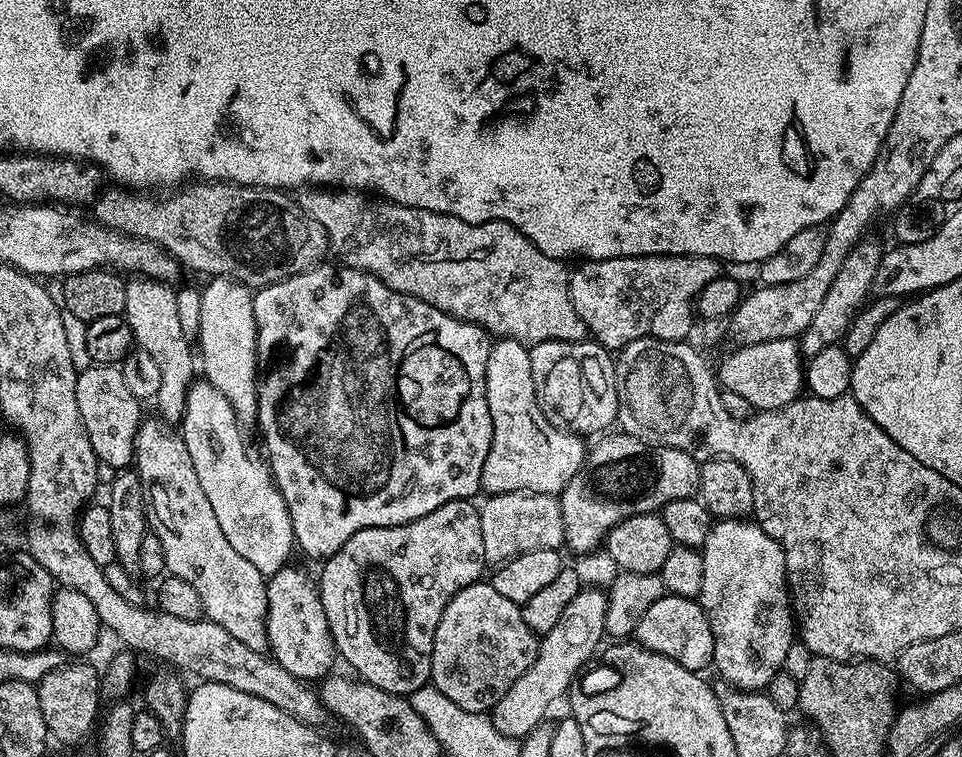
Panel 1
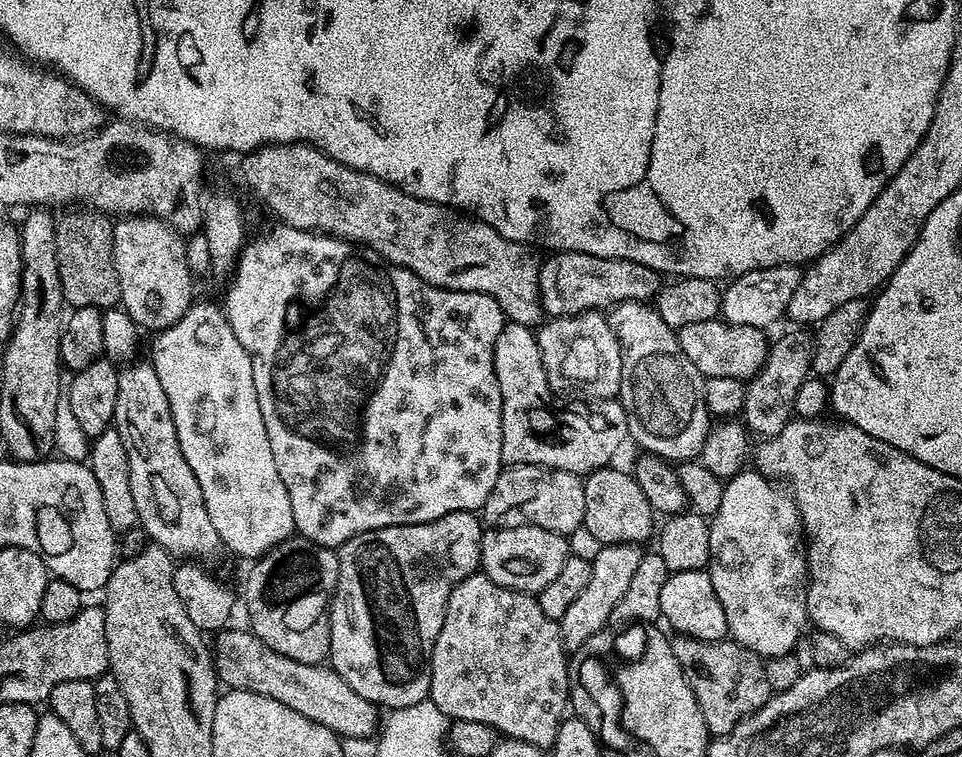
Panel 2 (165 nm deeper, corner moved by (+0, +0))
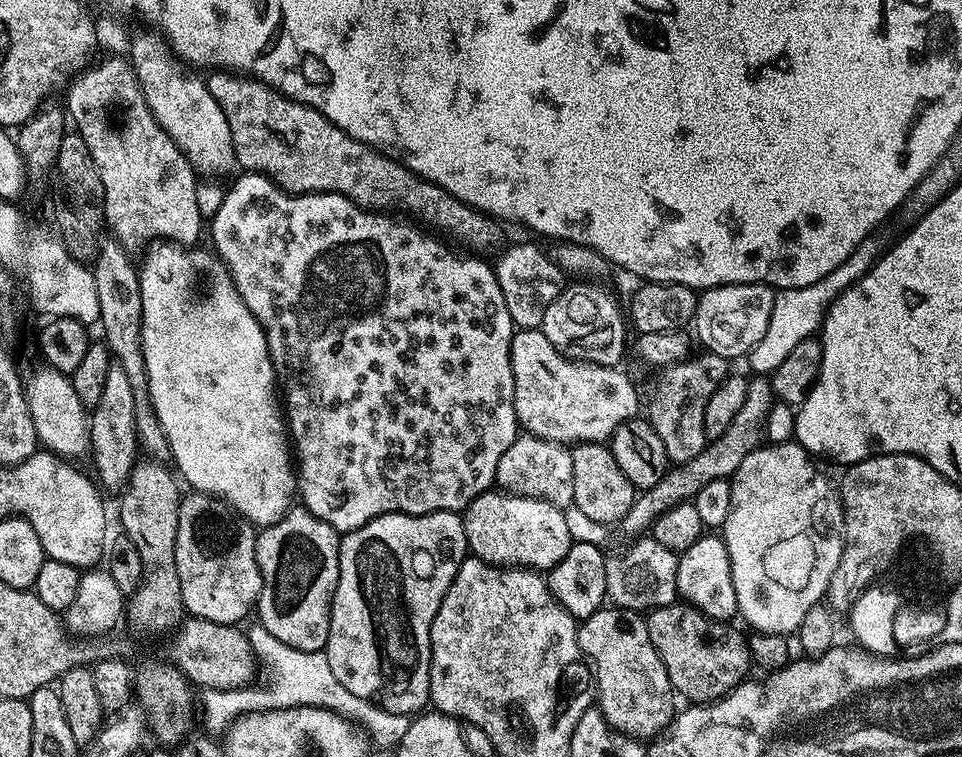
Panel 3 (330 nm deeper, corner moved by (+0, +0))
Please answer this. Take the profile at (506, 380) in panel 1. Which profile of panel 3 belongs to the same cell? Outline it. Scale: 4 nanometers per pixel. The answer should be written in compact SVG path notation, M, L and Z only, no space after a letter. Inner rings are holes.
M540 328L513 331L510 346L514 374L516 423L529 436L555 444L575 446L607 441L618 426L641 411L640 396L621 369L606 364L585 364L565 358Z

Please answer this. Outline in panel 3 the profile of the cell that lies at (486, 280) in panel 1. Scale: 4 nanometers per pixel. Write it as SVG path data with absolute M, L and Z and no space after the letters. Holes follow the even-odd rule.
M234 74L209 76L212 77L207 77L208 89L210 94L214 94L218 106L222 106L222 114L226 114L226 122L230 122L230 138L234 142L236 163L244 172L256 172L259 176L266 176L277 187L283 188L289 194L336 192L337 195L355 202L359 208L367 208L370 212L398 214L394 212L404 211L406 215L429 224L433 228L431 229L433 233L444 238L449 238L448 236L453 236L456 240L496 240L499 238L501 225L492 217L454 198L437 184L416 176L409 168L404 167L392 157L350 138L338 126L331 124L322 112L300 104L296 100L287 99L254 78L239 78Z

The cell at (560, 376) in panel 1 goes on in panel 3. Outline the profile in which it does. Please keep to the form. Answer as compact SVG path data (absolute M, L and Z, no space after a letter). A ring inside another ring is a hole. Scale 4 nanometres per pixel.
M576 282L565 287L544 315L542 330L563 356L585 364L619 365L624 356L626 316L616 300L596 282Z

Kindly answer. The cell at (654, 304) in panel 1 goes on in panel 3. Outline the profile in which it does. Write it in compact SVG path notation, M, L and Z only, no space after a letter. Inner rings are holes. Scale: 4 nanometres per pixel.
M516 244L506 249L500 261L495 261L494 271L502 298L506 298L506 310L510 310L510 318L517 329L540 328L546 310L566 287L565 272L536 244Z

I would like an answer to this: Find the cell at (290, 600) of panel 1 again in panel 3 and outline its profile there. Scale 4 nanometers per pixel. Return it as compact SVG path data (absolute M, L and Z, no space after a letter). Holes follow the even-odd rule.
M296 506L289 511L287 516L282 517L278 522L274 522L268 528L260 528L256 533L256 557L258 558L258 566L262 574L262 590L260 596L256 599L254 609L255 615L260 615L258 620L259 627L265 628L270 634L274 634L274 638L278 638L278 642L284 642L286 646L290 646L294 650L302 650L303 652L324 652L328 647L328 635L330 634L330 614L332 613L332 599L334 598L334 590L338 582L338 574L340 573L340 542L341 533L336 532L326 522L322 522L318 518L314 518L302 506Z

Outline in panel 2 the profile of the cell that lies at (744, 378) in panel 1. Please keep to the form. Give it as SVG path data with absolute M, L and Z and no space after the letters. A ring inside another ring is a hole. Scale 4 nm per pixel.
M723 318L682 326L676 334L682 354L698 366L705 378L738 378L745 382L758 375L767 360L770 340L764 336L765 329L729 324Z

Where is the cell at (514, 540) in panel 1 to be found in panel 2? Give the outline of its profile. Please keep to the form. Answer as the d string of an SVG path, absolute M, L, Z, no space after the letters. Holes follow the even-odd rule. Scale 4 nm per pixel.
M514 464L505 467L490 490L482 509L482 520L489 529L514 526L542 526L568 538L584 522L586 490L584 481L575 472L543 468L537 464Z

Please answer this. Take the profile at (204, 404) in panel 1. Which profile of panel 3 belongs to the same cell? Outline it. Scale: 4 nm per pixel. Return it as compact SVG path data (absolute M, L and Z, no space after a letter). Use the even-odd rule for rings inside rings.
M156 242L147 249L148 258L146 264L139 269L140 274L140 293L142 294L142 322L140 323L140 341L142 342L142 354L144 355L144 365L148 371L148 399L152 402L152 408L156 412L156 417L158 422L162 426L162 430L166 434L168 439L168 450L171 456L171 459L176 459L176 468L175 471L179 473L182 477L184 475L183 483L187 485L189 489L195 490L197 492L206 492L209 493L221 500L236 513L237 516L244 517L249 524L253 526L259 526L260 528L268 528L274 522L278 522L282 517L287 516L290 509L294 504L294 497L297 495L298 489L296 487L296 473L294 471L294 456L290 451L290 432L286 427L286 416L282 411L282 400L278 395L278 379L277 374L272 369L272 359L268 354L268 343L264 337L264 328L261 327L260 323L254 318L254 314L250 314L250 310L243 302L240 301L240 295L236 293L236 287L232 282L232 276L229 275L228 269L225 268L223 262L218 259L211 251L208 252L192 252L196 250L189 250L187 247L174 244L171 242Z

